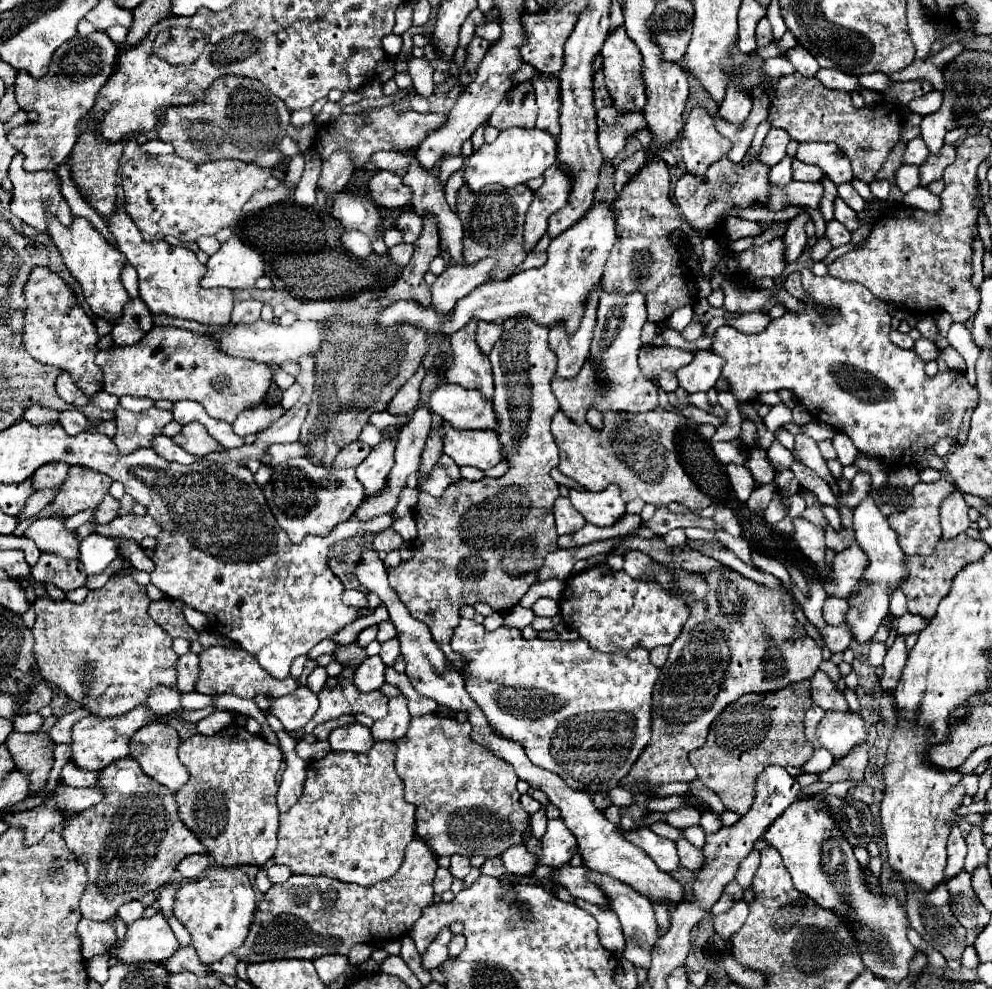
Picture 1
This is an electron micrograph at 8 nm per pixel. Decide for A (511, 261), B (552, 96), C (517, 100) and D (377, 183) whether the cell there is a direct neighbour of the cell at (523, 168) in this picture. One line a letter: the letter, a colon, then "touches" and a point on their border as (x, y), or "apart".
A: touches (476, 191)
B: touches (547, 131)
C: touches (518, 126)
D: apart

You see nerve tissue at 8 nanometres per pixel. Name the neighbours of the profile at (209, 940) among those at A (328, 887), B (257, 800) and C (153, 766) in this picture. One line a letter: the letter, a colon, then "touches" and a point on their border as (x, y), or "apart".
A: touches (248, 930)
B: touches (228, 866)
C: apart

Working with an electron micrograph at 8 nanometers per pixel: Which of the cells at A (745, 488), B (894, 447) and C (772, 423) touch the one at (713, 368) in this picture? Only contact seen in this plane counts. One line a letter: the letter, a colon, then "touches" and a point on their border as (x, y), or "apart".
A: apart
B: touches (721, 357)
C: apart

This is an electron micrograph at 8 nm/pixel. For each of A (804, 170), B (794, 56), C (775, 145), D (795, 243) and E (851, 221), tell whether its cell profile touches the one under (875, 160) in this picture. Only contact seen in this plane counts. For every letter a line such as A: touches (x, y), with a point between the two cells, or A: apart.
A: apart
B: touches (804, 75)
C: touches (784, 130)
D: apart
E: apart

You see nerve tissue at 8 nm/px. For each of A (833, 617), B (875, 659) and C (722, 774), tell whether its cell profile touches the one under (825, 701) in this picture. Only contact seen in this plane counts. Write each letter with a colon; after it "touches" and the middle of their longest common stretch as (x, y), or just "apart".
A: apart
B: apart
C: touches (810, 693)

